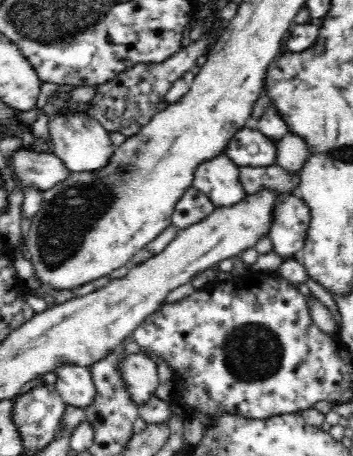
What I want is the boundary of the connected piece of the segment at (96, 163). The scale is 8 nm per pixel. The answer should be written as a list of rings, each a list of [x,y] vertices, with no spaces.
[[[73,108],[58,110],[52,113],[47,121],[52,143],[52,152],[62,160],[70,172],[94,172],[108,165],[113,155],[114,145],[108,138],[108,130],[90,116],[90,112]]]

